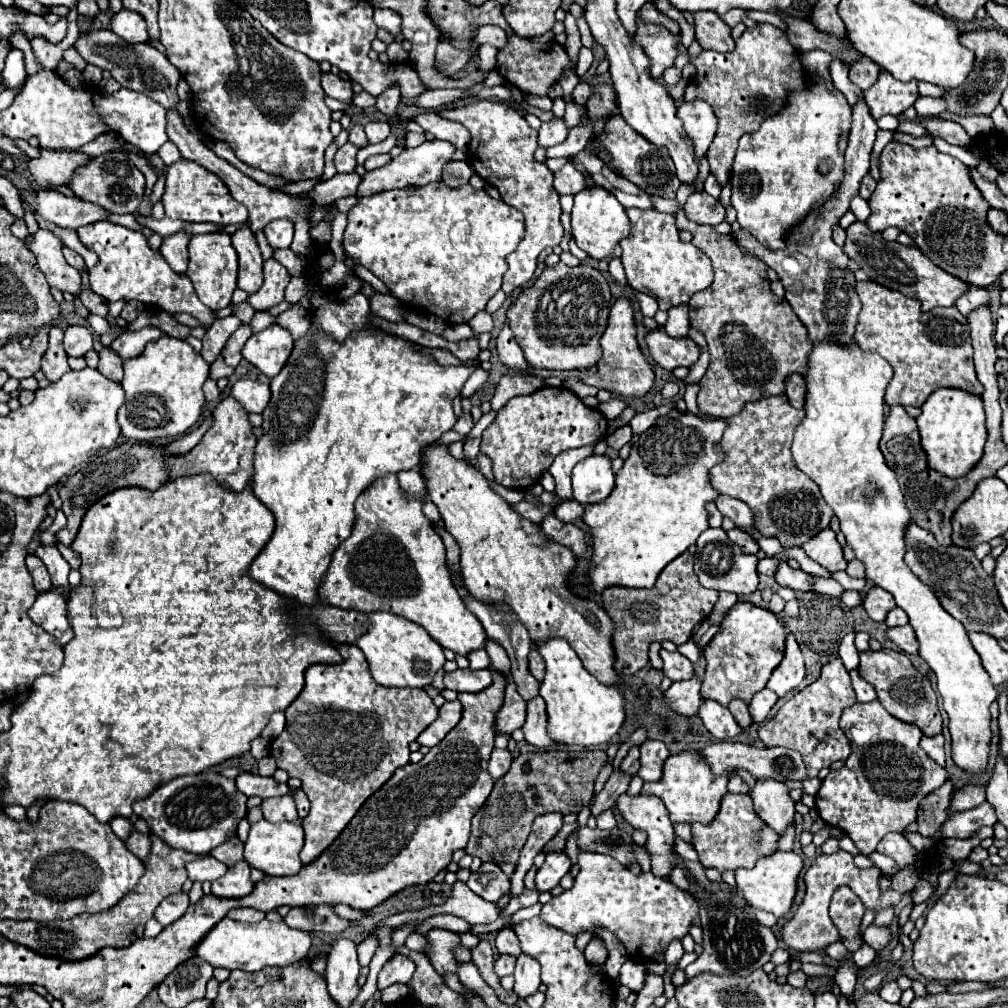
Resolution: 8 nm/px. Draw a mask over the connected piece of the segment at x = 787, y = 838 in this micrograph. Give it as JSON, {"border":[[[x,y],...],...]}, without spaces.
{"border":[[[795,826],[789,827],[778,842],[778,851],[792,851],[795,840]]]}

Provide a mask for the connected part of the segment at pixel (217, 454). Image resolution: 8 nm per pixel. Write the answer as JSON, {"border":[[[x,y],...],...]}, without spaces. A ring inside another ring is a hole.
{"border":[[[226,397],[216,405],[212,413],[212,427],[206,431],[202,441],[192,451],[184,455],[170,455],[166,459],[168,479],[210,473],[222,487],[230,491],[242,491],[254,475],[254,469],[252,469],[254,445],[256,445],[256,437],[252,435],[248,413],[238,405],[234,397]]]}

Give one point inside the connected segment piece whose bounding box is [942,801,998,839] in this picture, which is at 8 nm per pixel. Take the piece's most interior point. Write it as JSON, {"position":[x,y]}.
{"position":[964,825]}

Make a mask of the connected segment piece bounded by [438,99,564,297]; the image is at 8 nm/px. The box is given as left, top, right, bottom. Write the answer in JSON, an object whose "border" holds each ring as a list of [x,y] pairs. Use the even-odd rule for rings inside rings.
{"border":[[[478,99],[462,107],[446,107],[438,113],[450,121],[462,123],[472,133],[472,143],[468,147],[468,159],[472,159],[472,167],[484,181],[500,191],[504,203],[518,209],[526,219],[526,235],[518,249],[506,259],[508,271],[504,275],[502,291],[510,297],[516,287],[524,287],[534,277],[538,255],[548,247],[560,245],[564,237],[564,229],[560,225],[560,201],[552,187],[554,173],[546,163],[538,163],[534,159],[534,151],[538,149],[538,131],[534,131],[526,123],[524,115],[518,113],[510,103],[498,103],[490,99]]]}

